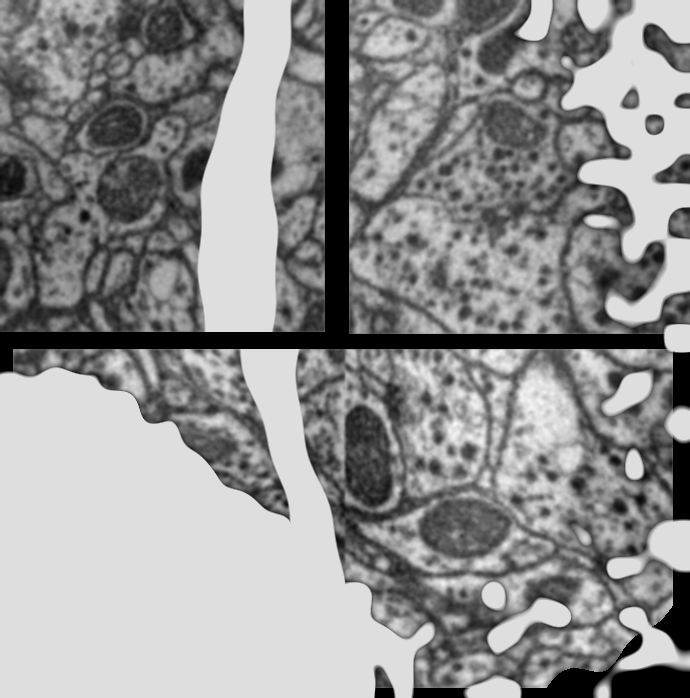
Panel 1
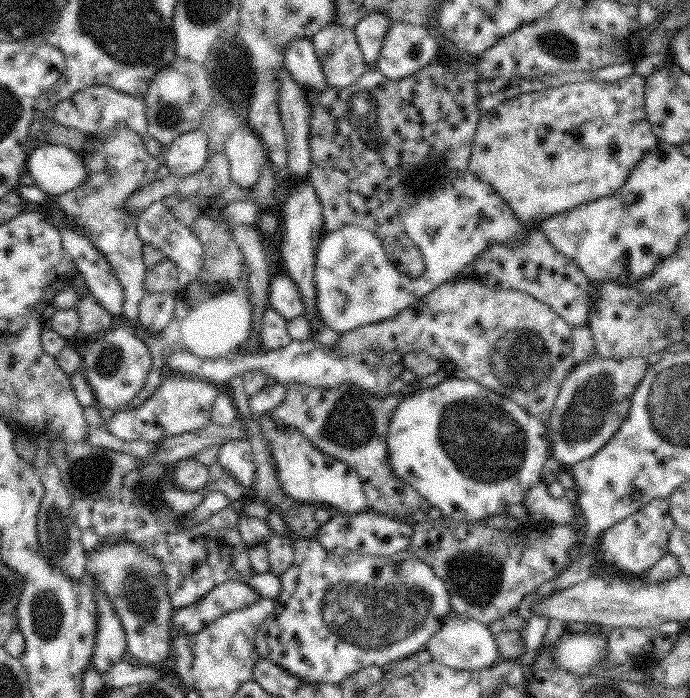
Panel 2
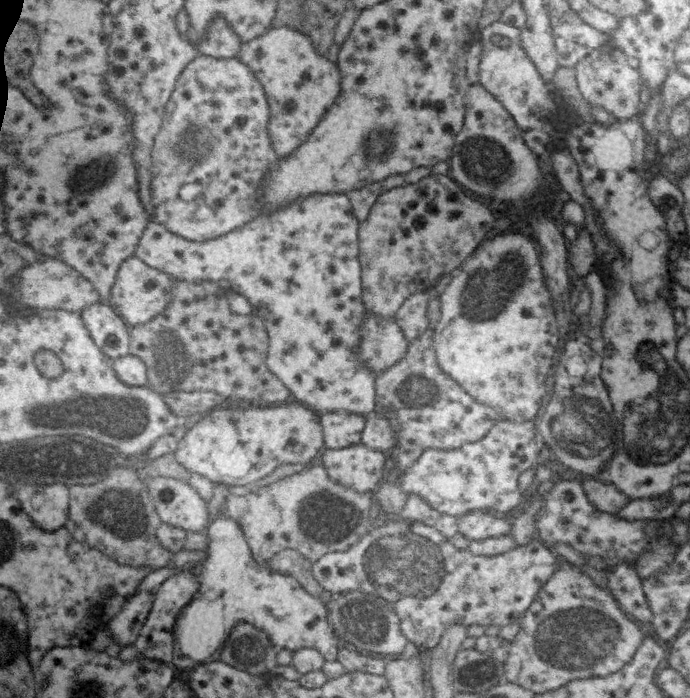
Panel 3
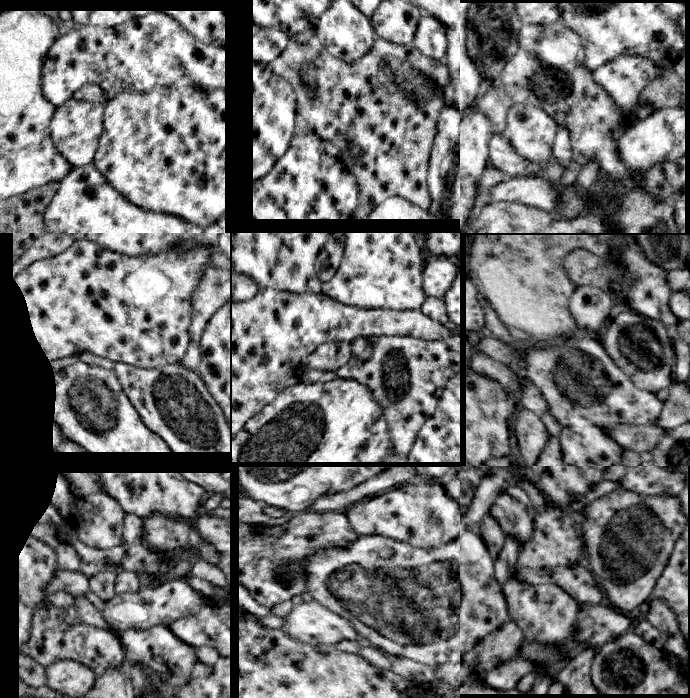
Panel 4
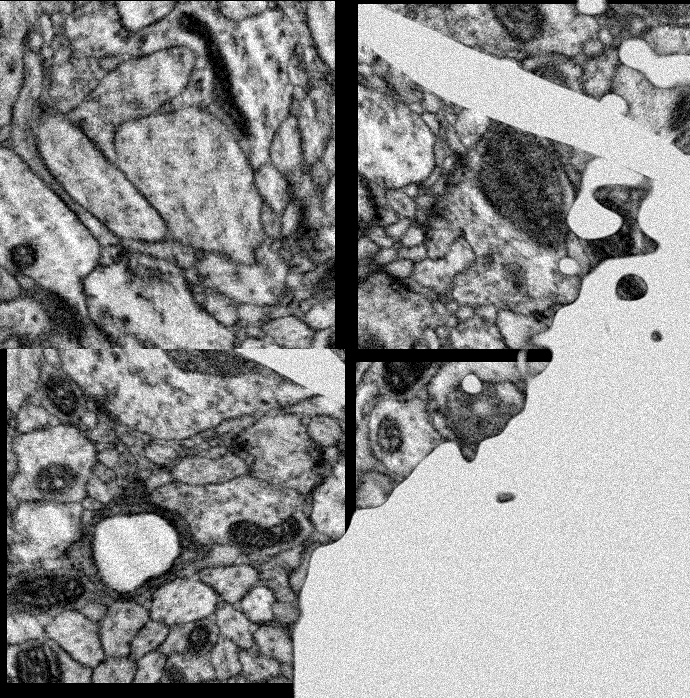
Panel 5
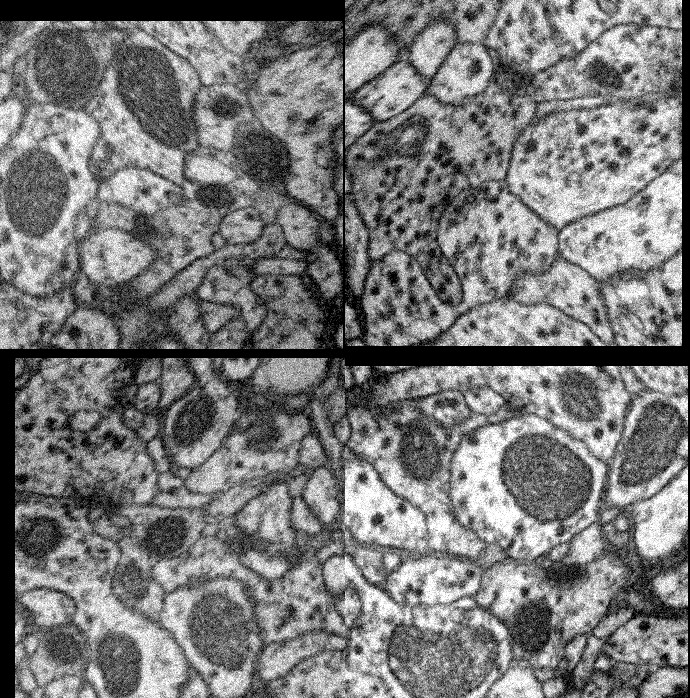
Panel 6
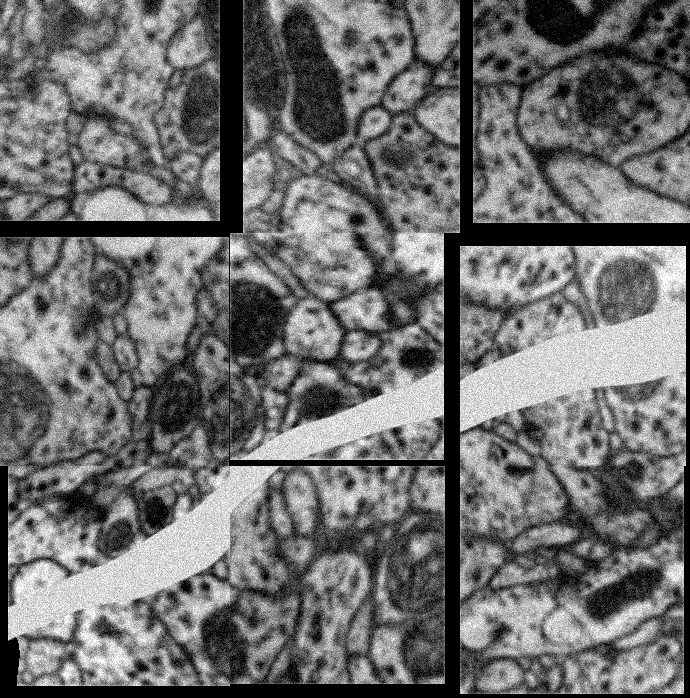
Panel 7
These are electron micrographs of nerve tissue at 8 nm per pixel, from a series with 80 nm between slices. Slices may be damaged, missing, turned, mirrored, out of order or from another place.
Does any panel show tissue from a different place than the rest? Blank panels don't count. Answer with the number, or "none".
5

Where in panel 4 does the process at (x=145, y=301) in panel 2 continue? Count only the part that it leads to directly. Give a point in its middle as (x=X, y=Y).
(x=586, y=390)

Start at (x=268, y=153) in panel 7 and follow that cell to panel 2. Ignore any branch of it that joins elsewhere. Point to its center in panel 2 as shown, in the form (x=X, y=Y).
(x=184, y=157)

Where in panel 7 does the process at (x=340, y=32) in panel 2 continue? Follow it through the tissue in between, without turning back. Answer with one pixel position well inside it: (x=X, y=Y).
(x=410, y=88)

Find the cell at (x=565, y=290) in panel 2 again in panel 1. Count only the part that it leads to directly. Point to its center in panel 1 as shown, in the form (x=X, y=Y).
(x=497, y=390)

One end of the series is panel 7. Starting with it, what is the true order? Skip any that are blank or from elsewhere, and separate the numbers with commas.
7, 3, 1, 4, 6, 2

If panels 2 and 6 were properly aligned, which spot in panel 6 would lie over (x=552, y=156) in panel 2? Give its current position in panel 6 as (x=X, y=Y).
(x=579, y=172)

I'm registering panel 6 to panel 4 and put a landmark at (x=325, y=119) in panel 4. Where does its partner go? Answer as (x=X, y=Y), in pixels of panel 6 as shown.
(x=474, y=164)

